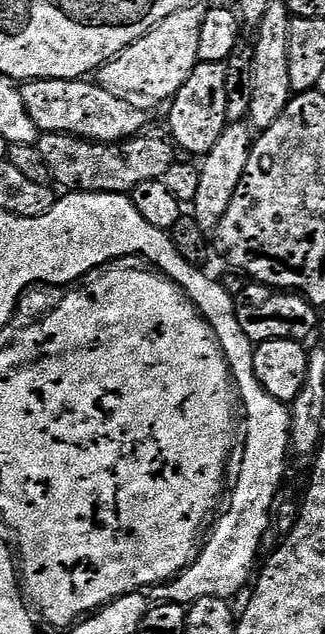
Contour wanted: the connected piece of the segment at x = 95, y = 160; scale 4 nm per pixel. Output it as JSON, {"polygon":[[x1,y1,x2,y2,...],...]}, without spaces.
{"polygon":[[152,127,144,130,138,136,130,136,128,140,116,140,114,144,102,144,99,140,82,140,80,136,65,136,57,132,40,135,37,147,41,150,41,158,49,165,52,181,60,189,67,192,118,192,129,194,141,182,162,180,166,171,177,161,177,145,166,131]]}

